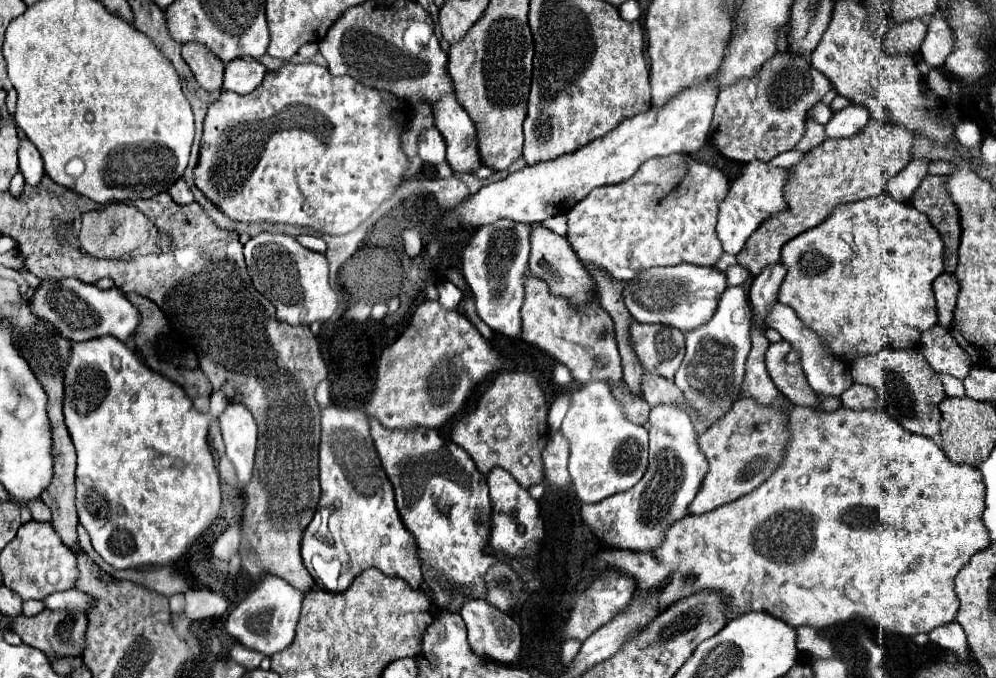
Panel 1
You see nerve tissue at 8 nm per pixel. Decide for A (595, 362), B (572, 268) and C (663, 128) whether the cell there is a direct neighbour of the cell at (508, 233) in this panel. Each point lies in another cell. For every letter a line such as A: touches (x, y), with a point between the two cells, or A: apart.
A: touches (521, 304)
B: touches (529, 248)
C: touches (501, 219)

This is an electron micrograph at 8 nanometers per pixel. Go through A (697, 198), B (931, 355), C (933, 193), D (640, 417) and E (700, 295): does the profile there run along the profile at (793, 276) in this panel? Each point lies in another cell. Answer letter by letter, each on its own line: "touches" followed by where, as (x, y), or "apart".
A: apart
B: touches (924, 333)
C: touches (938, 234)
D: apart
E: apart

